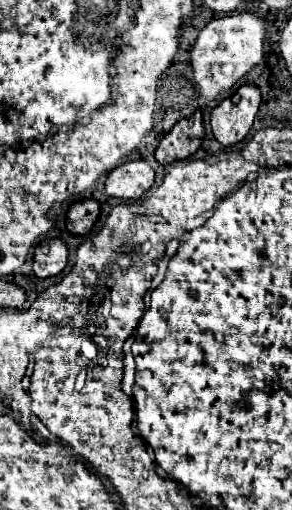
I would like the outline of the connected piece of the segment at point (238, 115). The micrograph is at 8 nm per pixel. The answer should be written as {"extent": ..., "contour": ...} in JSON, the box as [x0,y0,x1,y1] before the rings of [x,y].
{"extent":[211,84,259,146],"contour":[[[245,84],[233,96],[215,106],[211,110],[211,130],[217,142],[221,142],[223,146],[233,146],[241,142],[253,126],[259,104],[259,88],[253,84]]]}

